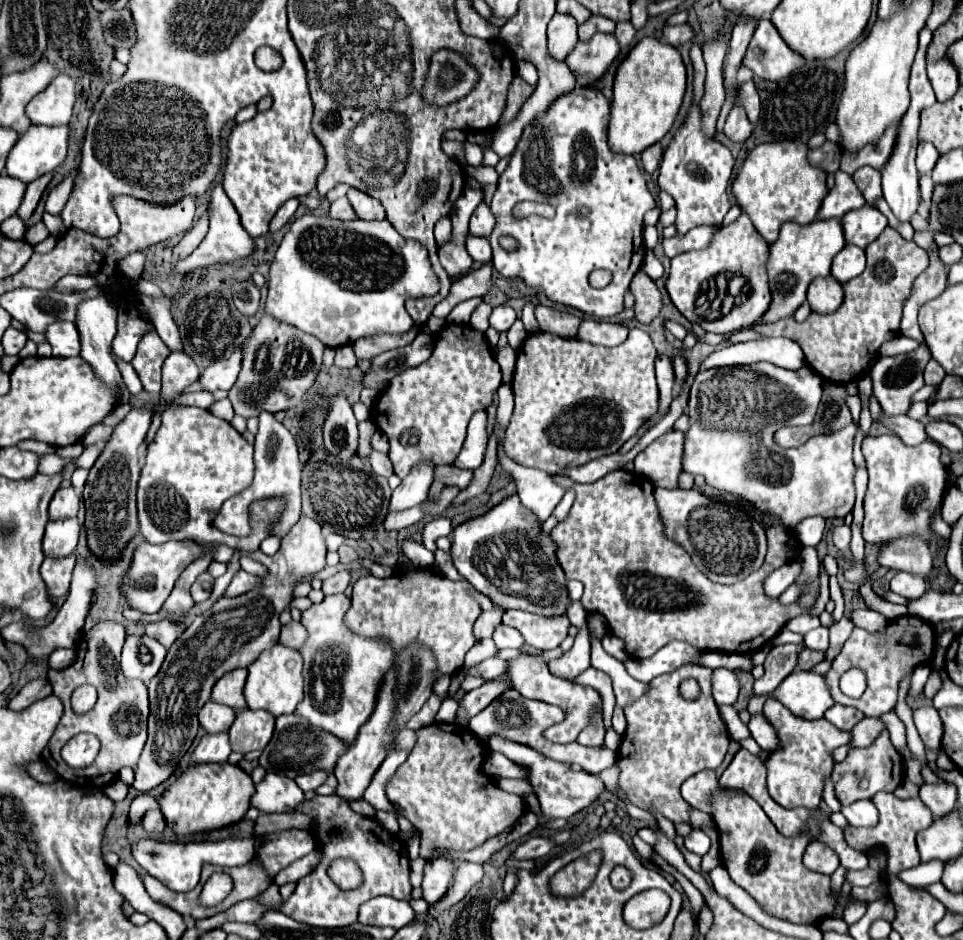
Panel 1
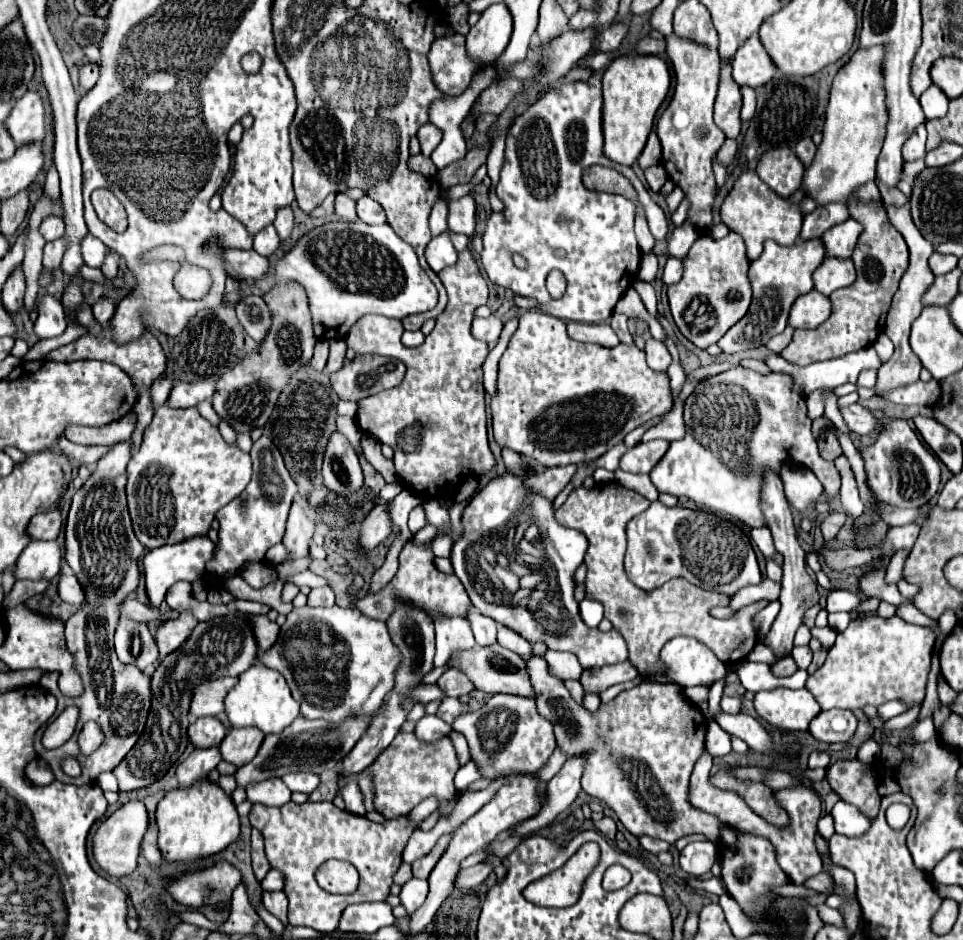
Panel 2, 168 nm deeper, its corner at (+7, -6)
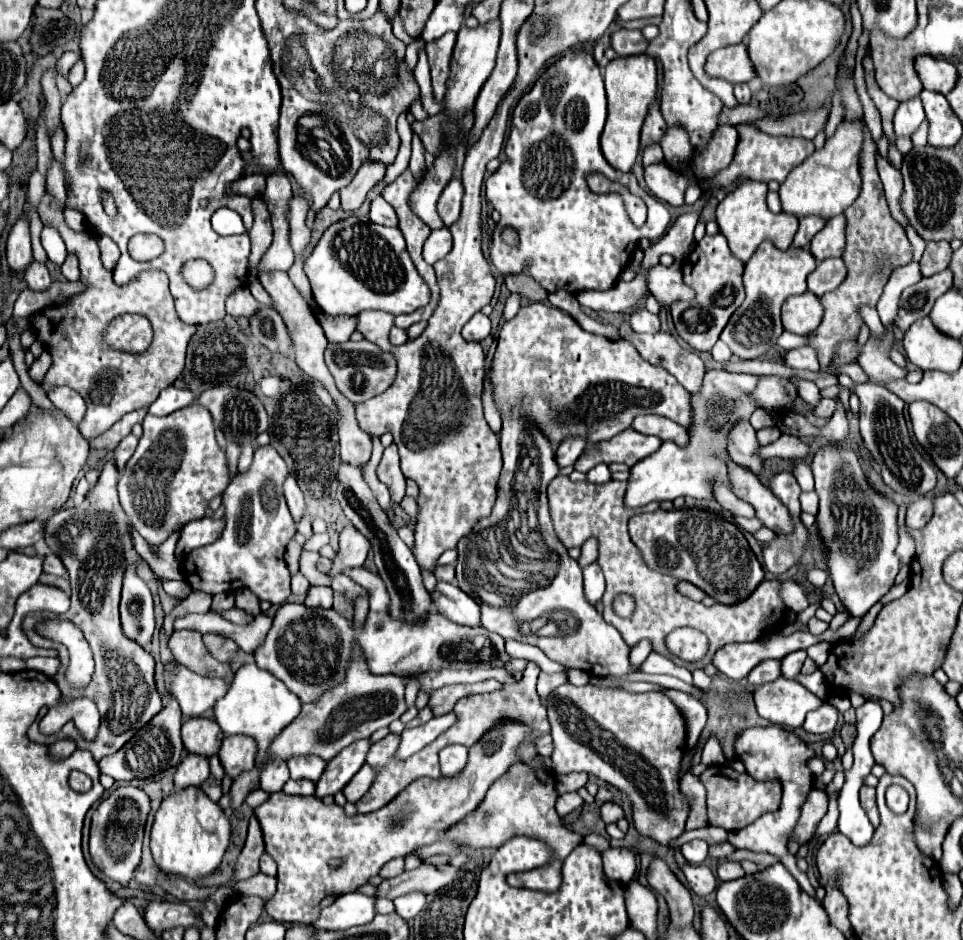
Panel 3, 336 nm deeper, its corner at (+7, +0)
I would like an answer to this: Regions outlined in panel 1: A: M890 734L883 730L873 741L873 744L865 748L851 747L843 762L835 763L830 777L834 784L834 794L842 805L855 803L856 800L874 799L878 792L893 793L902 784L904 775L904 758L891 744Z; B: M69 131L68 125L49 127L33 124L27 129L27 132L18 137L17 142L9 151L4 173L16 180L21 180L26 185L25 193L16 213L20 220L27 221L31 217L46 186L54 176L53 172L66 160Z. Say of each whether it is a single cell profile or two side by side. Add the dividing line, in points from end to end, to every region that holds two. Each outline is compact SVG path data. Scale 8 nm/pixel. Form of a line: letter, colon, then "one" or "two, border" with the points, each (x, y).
A: one
B: two, border (52, 173), (45, 173), (25, 184)

